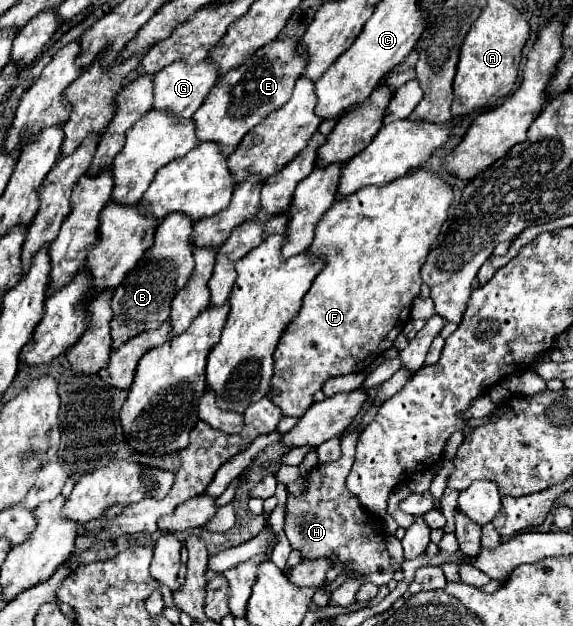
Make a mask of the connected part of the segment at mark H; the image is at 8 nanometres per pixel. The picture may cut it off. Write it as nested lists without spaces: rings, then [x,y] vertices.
[[[357,423],[351,433],[341,437],[341,457],[337,461],[317,465],[309,473],[307,495],[303,499],[291,499],[291,495],[289,495],[287,503],[285,503],[285,509],[287,509],[285,535],[293,549],[303,551],[303,555],[307,559],[329,557],[333,563],[335,561],[351,563],[353,565],[351,571],[357,571],[363,575],[363,579],[351,579],[351,581],[343,583],[341,593],[333,591],[331,601],[337,605],[355,603],[355,593],[359,589],[359,583],[371,581],[375,585],[387,585],[393,577],[393,569],[389,567],[389,553],[385,549],[387,531],[381,529],[381,521],[379,521],[379,527],[375,523],[365,521],[371,515],[361,507],[359,499],[355,499],[345,487],[345,477],[349,475],[351,465],[355,461],[355,443],[361,433],[357,429],[363,429],[363,423]]]

